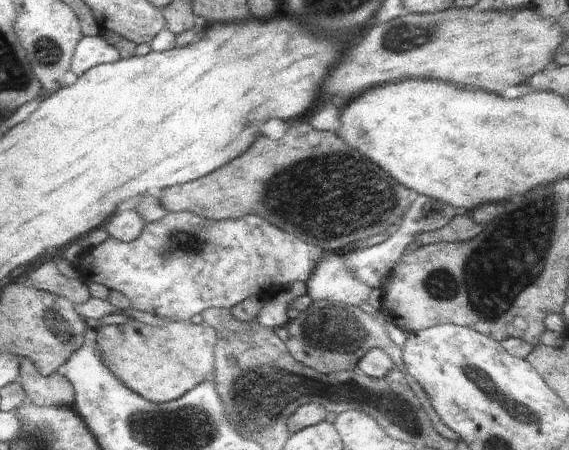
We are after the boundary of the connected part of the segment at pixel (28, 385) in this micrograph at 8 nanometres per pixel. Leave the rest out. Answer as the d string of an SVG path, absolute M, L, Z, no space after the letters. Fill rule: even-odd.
M24 359L24 371L20 371L20 383L25 395L36 406L70 406L74 401L74 389L62 375L42 377L30 359Z

